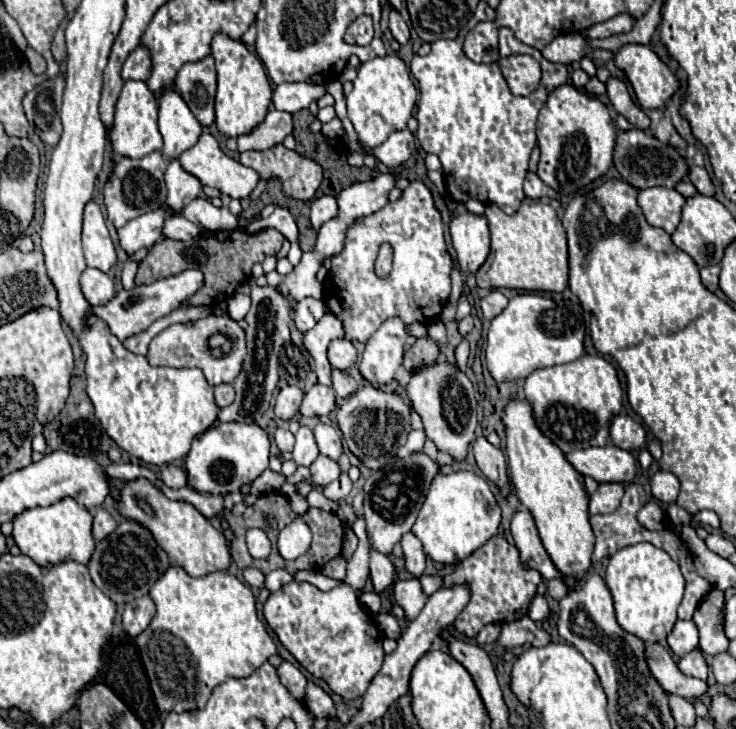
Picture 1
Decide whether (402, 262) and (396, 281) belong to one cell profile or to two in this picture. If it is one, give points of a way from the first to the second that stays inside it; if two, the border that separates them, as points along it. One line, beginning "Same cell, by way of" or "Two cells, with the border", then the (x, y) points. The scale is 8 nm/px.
Same cell, by way of (402, 272)

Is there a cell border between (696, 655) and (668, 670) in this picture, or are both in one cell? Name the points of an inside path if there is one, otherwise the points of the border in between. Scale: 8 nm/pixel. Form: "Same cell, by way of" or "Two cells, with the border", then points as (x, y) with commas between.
Two cells, with the border (677, 658), (679, 668), (683, 674), (709, 681)

